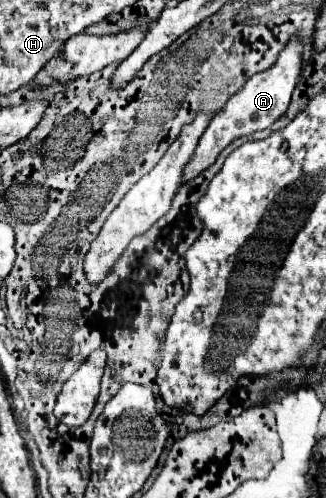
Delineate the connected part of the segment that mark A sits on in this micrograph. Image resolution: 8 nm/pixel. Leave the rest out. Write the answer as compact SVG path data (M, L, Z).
M293 34L293 36L289 36L289 42L285 44L285 48L279 52L277 62L269 70L253 74L241 86L241 90L227 100L227 104L211 120L209 128L205 130L205 134L199 138L199 146L195 150L193 162L189 162L189 166L185 168L185 182L195 178L205 168L209 168L215 162L215 158L219 156L219 152L229 142L233 142L239 136L253 134L255 130L269 128L287 110L291 94L293 94L293 88L295 88L295 84L299 80L299 74L301 74L301 56L303 56L303 40Z

